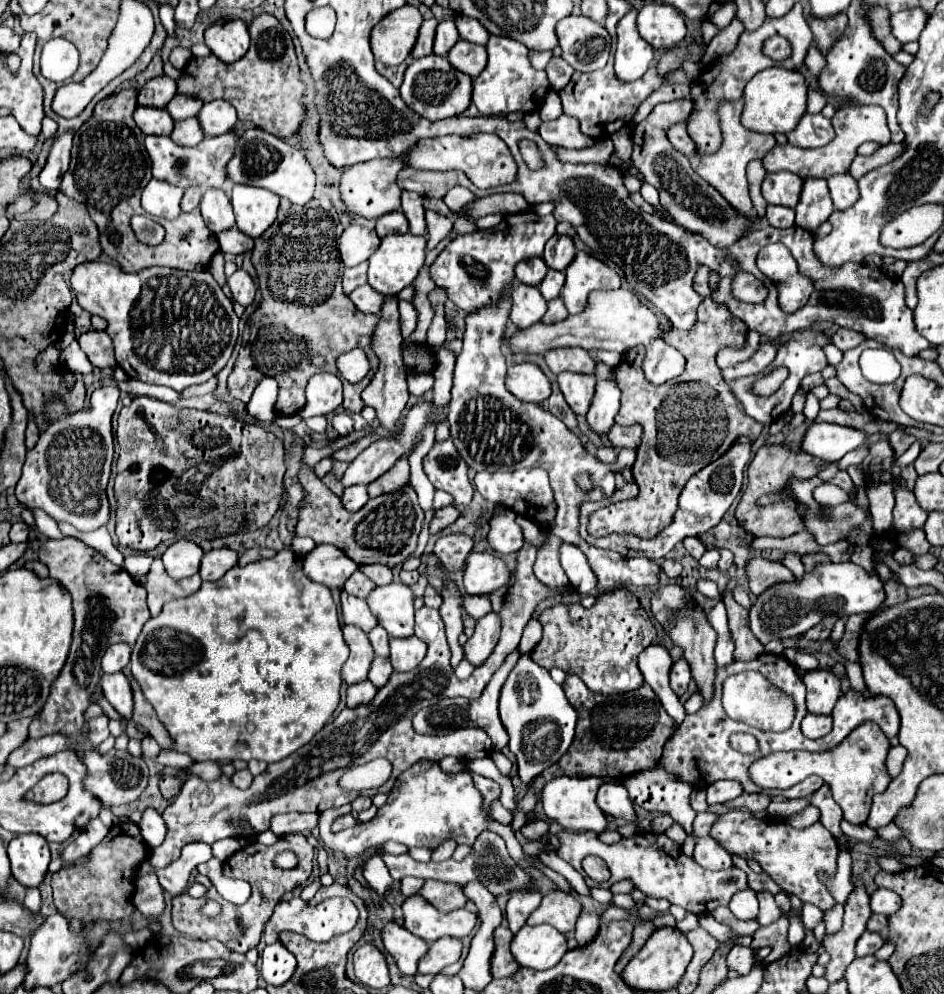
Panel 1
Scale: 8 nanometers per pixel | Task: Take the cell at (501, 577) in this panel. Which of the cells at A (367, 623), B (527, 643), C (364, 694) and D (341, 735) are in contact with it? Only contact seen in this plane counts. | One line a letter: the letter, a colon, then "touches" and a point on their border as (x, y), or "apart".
A: apart
B: apart
C: apart
D: touches (502, 586)

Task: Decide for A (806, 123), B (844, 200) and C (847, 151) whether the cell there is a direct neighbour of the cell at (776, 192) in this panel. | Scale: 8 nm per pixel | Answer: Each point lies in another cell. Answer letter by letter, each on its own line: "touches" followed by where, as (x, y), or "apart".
A: apart
B: apart
C: touches (786, 171)

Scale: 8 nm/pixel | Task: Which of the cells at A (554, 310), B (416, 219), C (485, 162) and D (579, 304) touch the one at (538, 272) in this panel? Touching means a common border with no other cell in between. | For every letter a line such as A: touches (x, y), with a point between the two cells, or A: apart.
A: apart
B: apart
C: apart
D: apart

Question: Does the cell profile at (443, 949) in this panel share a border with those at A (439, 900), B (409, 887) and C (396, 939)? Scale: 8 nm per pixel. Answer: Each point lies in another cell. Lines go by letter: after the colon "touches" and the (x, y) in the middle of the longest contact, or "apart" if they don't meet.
A: apart
B: apart
C: touches (422, 957)

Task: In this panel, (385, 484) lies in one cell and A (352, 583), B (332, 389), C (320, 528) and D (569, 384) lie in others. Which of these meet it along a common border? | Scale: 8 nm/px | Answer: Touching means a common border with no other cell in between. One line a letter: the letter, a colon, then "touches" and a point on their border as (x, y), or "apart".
A: apart
B: apart
C: touches (390, 493)
D: apart

